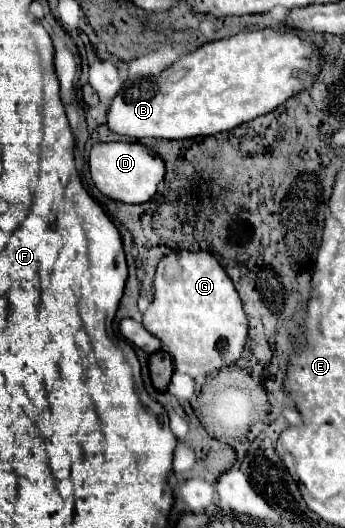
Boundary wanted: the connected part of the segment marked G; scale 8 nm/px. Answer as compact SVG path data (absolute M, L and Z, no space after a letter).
M188 250L172 252L160 260L154 278L154 300L144 312L142 324L168 346L176 372L192 378L236 362L248 334L240 296L224 268L212 254Z

